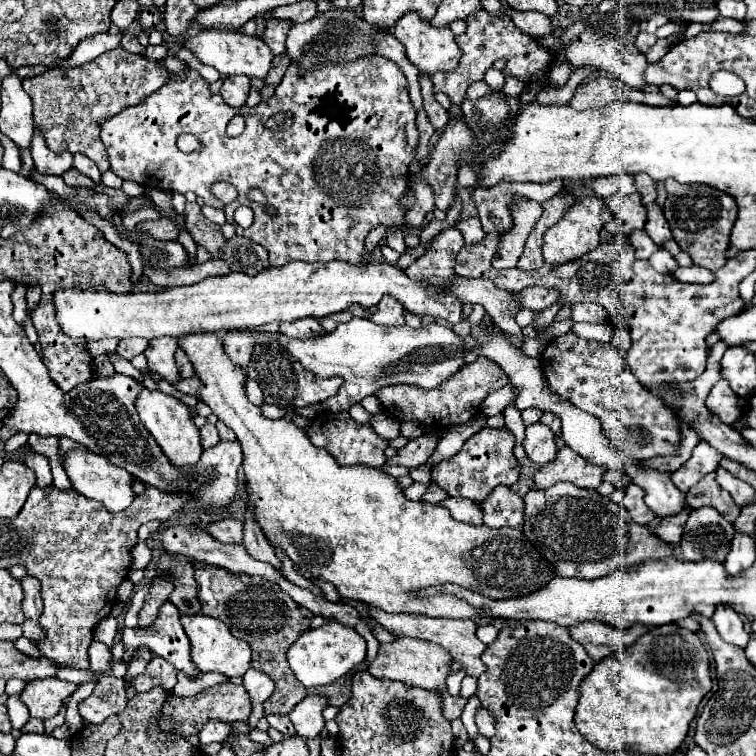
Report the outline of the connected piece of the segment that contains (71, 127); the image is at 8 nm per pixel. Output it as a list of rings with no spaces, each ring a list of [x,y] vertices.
[[[117,47],[81,67],[49,69],[37,77],[23,79],[23,89],[33,101],[35,129],[45,137],[49,149],[55,153],[83,153],[95,161],[99,171],[107,171],[107,151],[99,139],[101,123],[121,113],[125,107],[141,103],[157,91],[169,75],[171,73],[161,67],[159,61]]]

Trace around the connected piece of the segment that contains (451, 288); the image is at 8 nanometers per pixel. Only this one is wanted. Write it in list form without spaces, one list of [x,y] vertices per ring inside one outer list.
[[[453,277],[453,283],[439,287],[445,293],[457,295],[461,303],[479,303],[493,317],[493,321],[505,329],[509,335],[523,337],[521,327],[515,323],[515,313],[519,311],[513,293],[501,291],[489,279],[461,279]]]

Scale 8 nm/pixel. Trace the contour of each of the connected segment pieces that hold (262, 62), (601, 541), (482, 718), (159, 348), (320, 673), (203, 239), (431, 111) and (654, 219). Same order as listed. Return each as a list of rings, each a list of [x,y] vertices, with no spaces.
[[[201,31],[193,37],[187,39],[189,43],[185,43],[187,49],[193,49],[197,59],[205,65],[215,67],[221,75],[247,75],[249,79],[265,79],[273,67],[273,51],[269,51],[269,47],[259,39],[259,37],[247,37],[241,35],[237,31]]]
[[[555,483],[549,489],[531,489],[525,495],[523,533],[549,559],[549,563],[553,563],[557,575],[561,577],[597,579],[623,567],[633,569],[647,559],[665,559],[675,555],[675,547],[659,539],[649,527],[629,523],[629,515],[623,505],[617,505],[611,499],[601,497],[593,489],[579,489],[573,483]]]
[[[479,709],[477,711],[477,717],[475,717],[475,723],[477,723],[477,729],[479,729],[479,735],[491,739],[493,737],[493,731],[495,731],[495,723],[493,723],[493,717],[489,715],[487,709]]]
[[[173,337],[151,339],[149,347],[145,349],[145,357],[149,361],[149,369],[159,373],[171,385],[181,381],[181,373],[179,373],[179,369],[175,365],[175,359],[173,359],[175,349],[177,349],[177,339],[173,339]]]
[[[327,621],[325,625],[317,629],[309,629],[299,635],[299,639],[289,647],[287,661],[291,665],[291,671],[305,687],[317,687],[317,685],[329,685],[343,677],[347,671],[351,671],[355,665],[359,665],[365,659],[365,639],[351,627],[341,625],[337,621]]]
[[[187,203],[185,213],[187,213],[187,231],[191,233],[195,243],[203,245],[209,251],[211,259],[219,259],[221,247],[227,243],[221,227],[211,223],[209,219],[205,219],[201,213],[201,207],[197,203]]]
[[[419,75],[419,85],[421,85],[421,95],[423,95],[423,103],[425,103],[425,113],[429,117],[429,123],[435,127],[435,129],[443,129],[449,115],[447,111],[435,101],[435,95],[433,95],[433,85],[431,85],[431,79],[427,75]]]
[[[649,203],[649,205],[647,205],[645,231],[647,231],[647,235],[649,235],[657,245],[663,245],[665,241],[673,239],[673,237],[671,237],[669,223],[667,223],[667,219],[663,217],[663,211],[661,211],[661,207],[659,207],[657,203]]]

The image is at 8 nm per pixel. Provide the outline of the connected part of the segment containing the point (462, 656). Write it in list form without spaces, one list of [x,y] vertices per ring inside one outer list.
[[[369,607],[369,615],[379,623],[383,625],[389,633],[393,633],[395,637],[415,637],[415,639],[423,639],[423,641],[429,641],[429,643],[437,643],[441,645],[445,651],[449,651],[451,659],[461,663],[463,671],[467,675],[473,675],[473,677],[479,677],[483,671],[485,671],[485,665],[481,661],[481,653],[485,651],[485,643],[477,639],[475,635],[475,629],[477,625],[471,621],[471,619],[433,619],[433,617],[425,617],[425,615],[411,615],[411,613],[397,613],[397,615],[391,615],[391,613],[385,613],[377,607]]]

